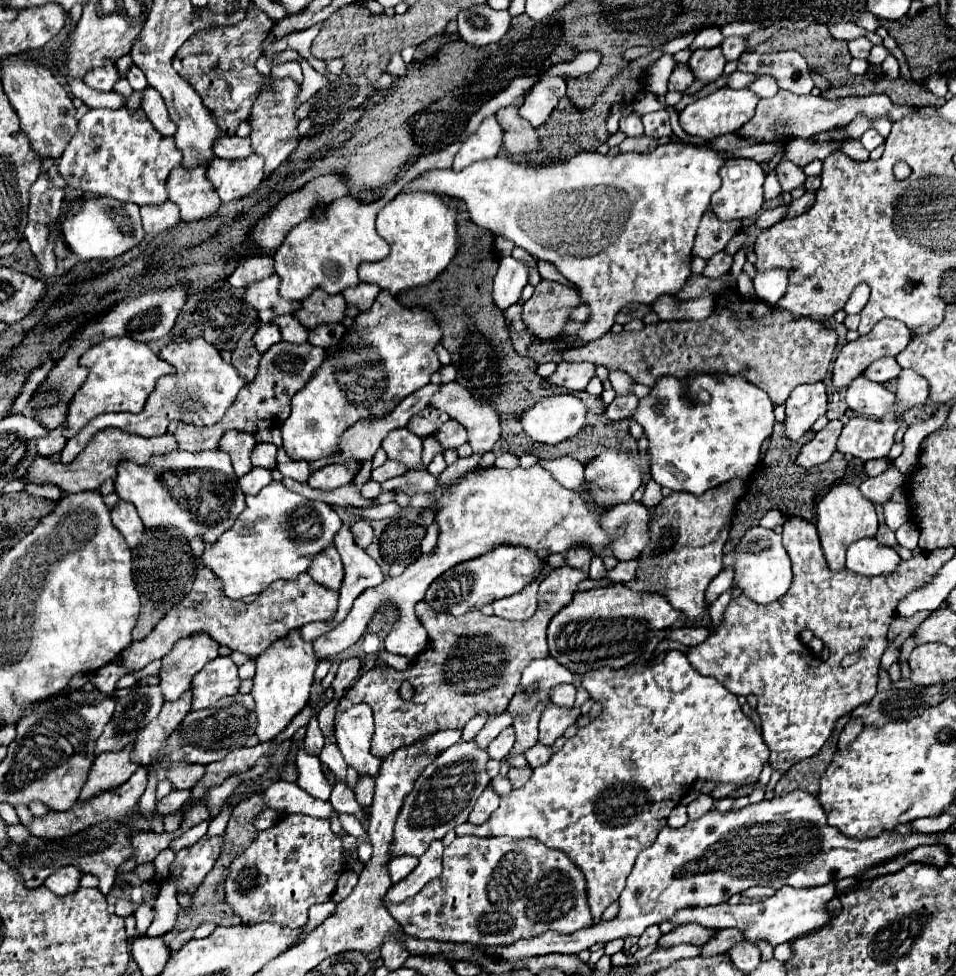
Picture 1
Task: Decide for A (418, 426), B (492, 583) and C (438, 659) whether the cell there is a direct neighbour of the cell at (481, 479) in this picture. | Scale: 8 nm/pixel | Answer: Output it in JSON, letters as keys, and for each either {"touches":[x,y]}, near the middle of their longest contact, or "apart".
{"A":"apart","B":{"touches":[480,556]},"C":{"touches":[422,626]}}

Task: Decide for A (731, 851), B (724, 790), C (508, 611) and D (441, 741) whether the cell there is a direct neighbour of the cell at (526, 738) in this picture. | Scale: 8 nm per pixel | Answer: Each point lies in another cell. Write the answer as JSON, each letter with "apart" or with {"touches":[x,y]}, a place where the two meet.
{"A":"apart","B":"apart","C":"apart","D":"apart"}

